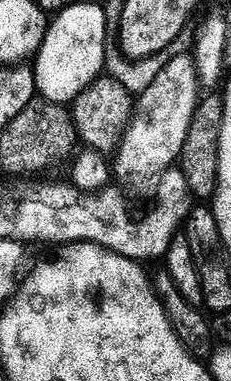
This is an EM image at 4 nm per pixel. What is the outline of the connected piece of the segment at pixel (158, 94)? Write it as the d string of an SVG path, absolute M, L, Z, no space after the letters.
M177 55L171 58L167 65L158 74L157 72L150 78L150 83L141 94L138 94L134 104L134 113L127 128L123 140L117 149L113 159L113 171L123 179L137 179L145 177L147 179L156 178L163 171L172 168L181 158L183 145L189 135L190 123L197 110L198 100L177 99L179 97L193 97L199 90L199 78L194 60L190 56Z

